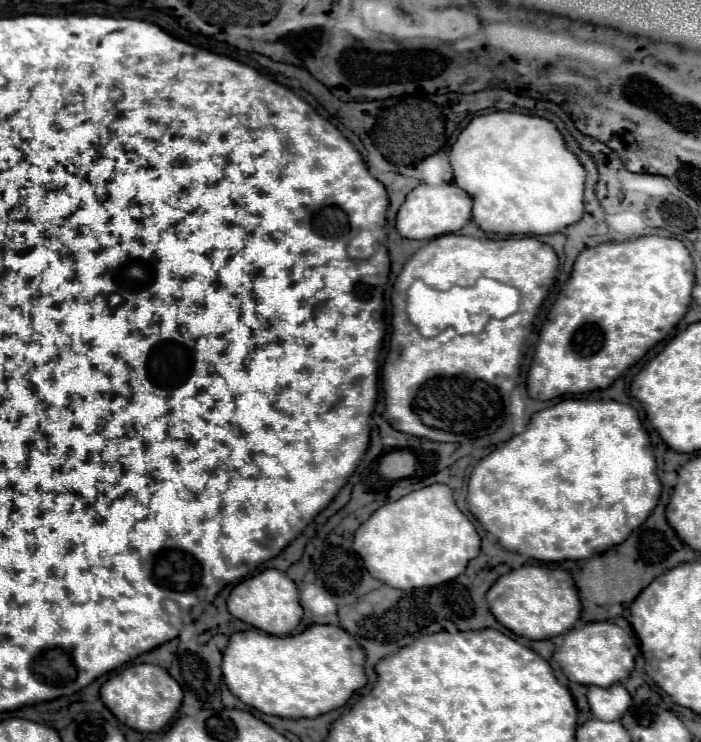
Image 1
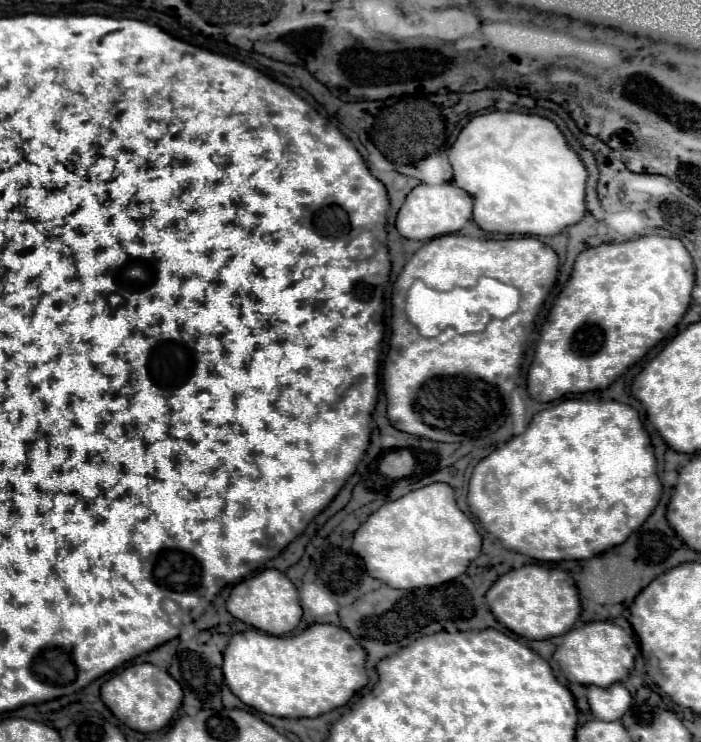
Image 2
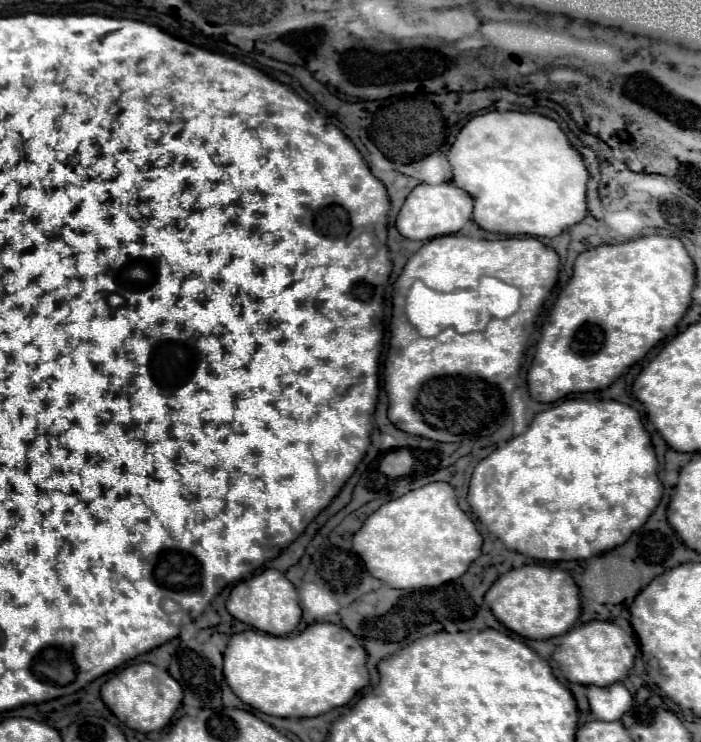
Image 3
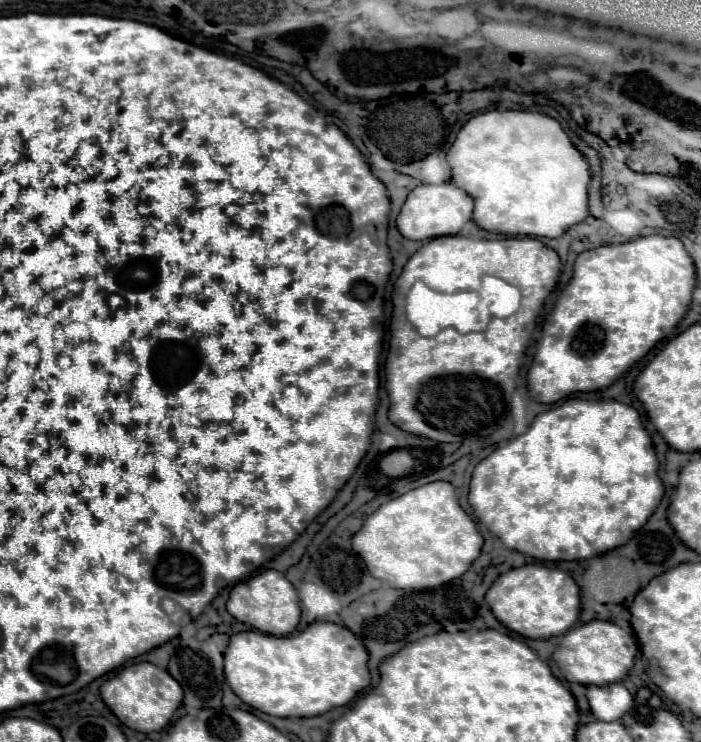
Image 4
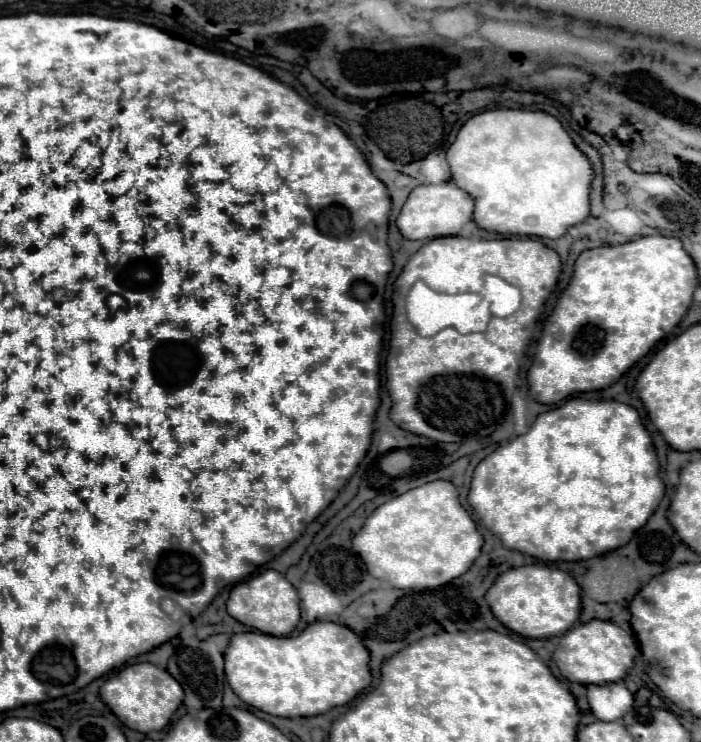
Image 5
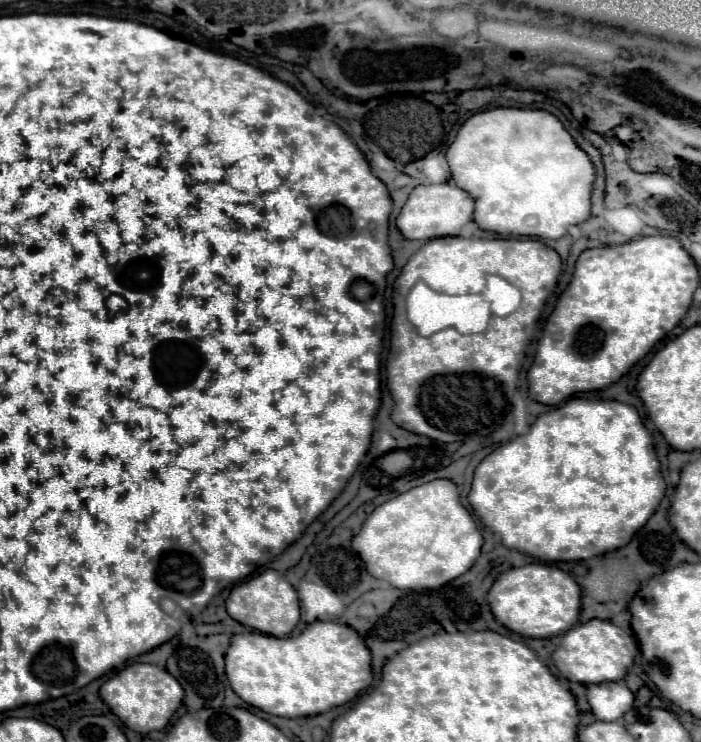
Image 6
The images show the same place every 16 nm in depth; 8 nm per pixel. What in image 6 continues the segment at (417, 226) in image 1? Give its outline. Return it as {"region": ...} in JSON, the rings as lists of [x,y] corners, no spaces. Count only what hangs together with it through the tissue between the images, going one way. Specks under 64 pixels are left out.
{"region":[[[450,182],[420,184],[410,192],[402,212],[396,218],[396,226],[402,232],[402,236],[410,238],[410,240],[458,236],[460,230],[472,220],[472,212],[474,212],[474,200],[462,188],[458,188]]]}

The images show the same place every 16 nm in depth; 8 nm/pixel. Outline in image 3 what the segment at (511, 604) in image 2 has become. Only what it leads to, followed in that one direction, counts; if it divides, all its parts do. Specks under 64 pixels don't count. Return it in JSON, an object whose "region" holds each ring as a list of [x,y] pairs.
{"region":[[[528,564],[502,574],[486,592],[486,602],[492,614],[512,632],[532,638],[546,640],[568,632],[580,616],[578,586],[570,574],[548,568],[542,564]]]}

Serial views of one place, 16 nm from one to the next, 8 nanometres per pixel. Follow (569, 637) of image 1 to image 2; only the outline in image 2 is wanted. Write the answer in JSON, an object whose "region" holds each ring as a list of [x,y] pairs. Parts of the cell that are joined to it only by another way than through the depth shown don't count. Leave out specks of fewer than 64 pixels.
{"region":[[[588,622],[566,632],[558,648],[554,652],[554,660],[570,682],[578,682],[584,686],[608,686],[614,682],[622,682],[632,670],[634,656],[638,654],[638,640],[614,622]]]}

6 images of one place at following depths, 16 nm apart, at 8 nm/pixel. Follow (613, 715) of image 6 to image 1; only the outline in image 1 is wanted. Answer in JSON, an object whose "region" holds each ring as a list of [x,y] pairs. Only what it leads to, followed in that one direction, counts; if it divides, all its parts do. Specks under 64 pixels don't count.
{"region":[[[612,684],[610,688],[590,686],[588,688],[588,704],[592,714],[598,720],[620,720],[624,712],[632,704],[632,696],[622,684]]]}

